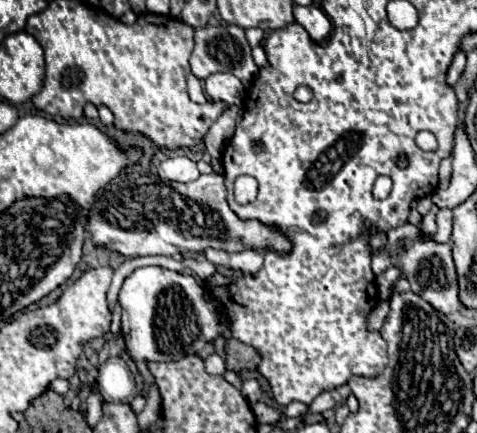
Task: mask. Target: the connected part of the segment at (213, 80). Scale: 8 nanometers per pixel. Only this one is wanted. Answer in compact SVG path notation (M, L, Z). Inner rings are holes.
M229 72L213 74L205 80L205 94L213 102L227 102L227 104L241 104L245 98L245 88L239 78Z

